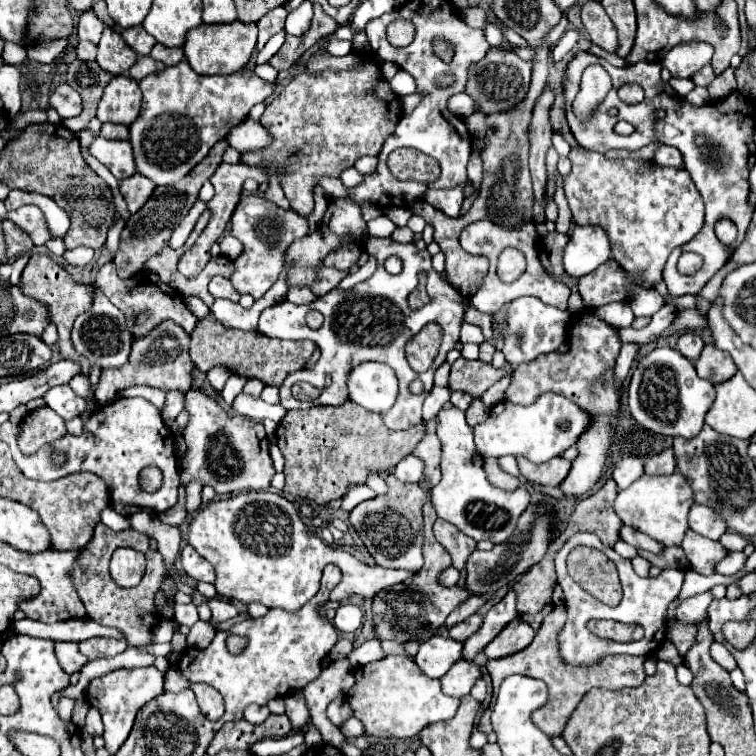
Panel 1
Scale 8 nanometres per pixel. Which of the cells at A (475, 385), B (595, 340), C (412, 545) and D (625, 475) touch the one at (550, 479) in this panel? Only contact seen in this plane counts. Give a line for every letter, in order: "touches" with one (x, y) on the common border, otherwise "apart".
A: apart
B: touches (567, 474)
C: apart
D: apart

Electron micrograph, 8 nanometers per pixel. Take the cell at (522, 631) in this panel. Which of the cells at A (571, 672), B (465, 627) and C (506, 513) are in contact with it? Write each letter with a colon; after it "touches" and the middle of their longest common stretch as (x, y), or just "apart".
A: touches (515, 652)
B: apart
C: apart

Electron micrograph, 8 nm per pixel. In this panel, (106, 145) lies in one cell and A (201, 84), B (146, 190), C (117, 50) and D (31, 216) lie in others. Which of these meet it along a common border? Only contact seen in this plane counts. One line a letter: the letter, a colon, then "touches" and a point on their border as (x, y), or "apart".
A: touches (133, 155)
B: touches (128, 176)
C: apart
D: apart

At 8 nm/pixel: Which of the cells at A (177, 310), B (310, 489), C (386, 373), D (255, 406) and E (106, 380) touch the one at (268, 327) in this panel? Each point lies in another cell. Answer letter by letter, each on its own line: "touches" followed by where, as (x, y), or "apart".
A: apart
B: touches (319, 405)
C: touches (382, 363)
D: touches (282, 407)
E: apart

